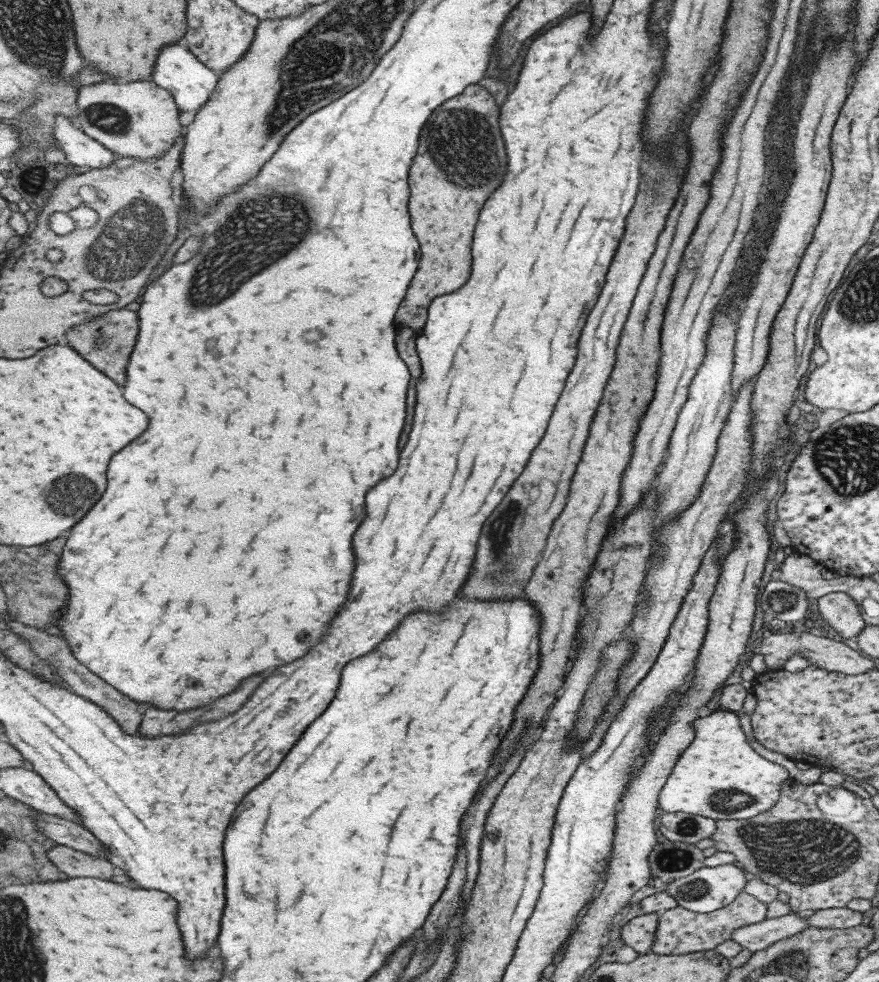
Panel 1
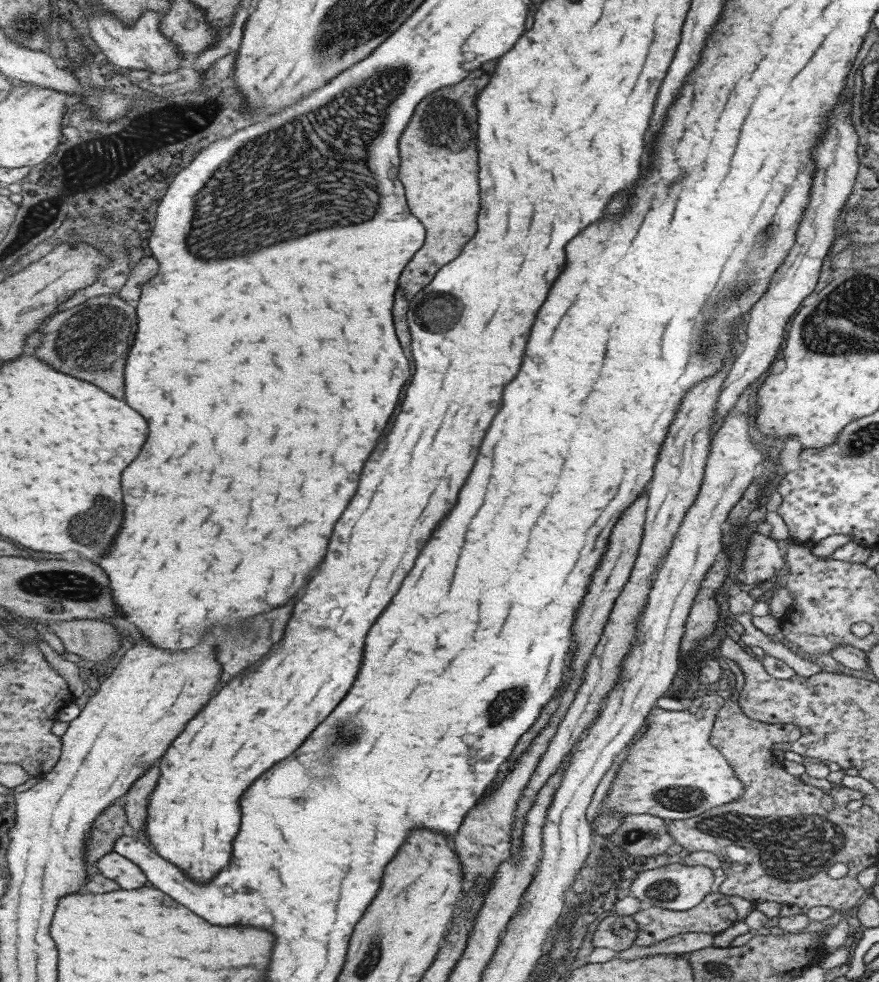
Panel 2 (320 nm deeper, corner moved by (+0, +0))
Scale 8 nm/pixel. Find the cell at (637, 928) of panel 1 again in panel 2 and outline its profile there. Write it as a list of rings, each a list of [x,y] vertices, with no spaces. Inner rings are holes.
[[[610,914],[597,924],[590,943],[594,948],[621,952],[635,944],[636,934],[637,923],[630,916]]]

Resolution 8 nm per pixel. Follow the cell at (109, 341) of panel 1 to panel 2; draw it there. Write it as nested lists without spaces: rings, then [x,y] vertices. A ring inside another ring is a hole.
[[[104,294],[75,305],[72,309],[55,313],[55,317],[50,317],[49,324],[40,326],[44,337],[35,354],[37,358],[49,362],[49,366],[55,370],[96,383],[103,390],[109,390],[109,394],[115,398],[123,400],[125,366],[137,334],[136,307],[136,304],[126,301],[119,294]]]

